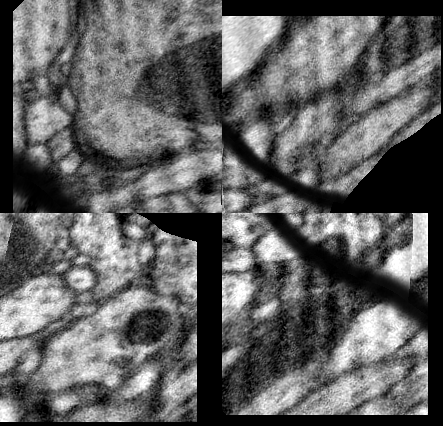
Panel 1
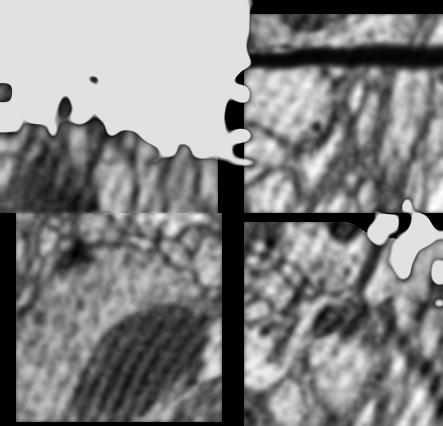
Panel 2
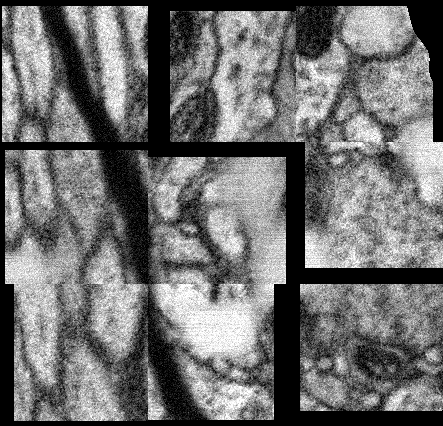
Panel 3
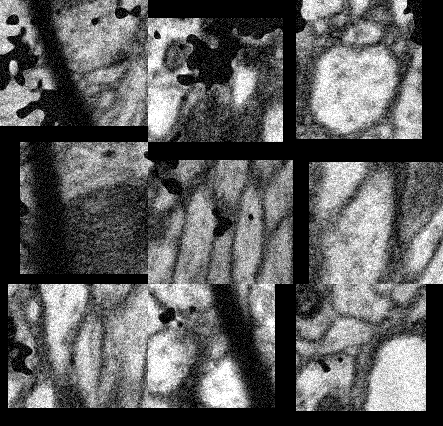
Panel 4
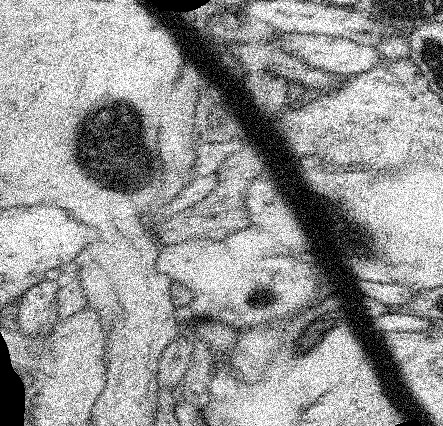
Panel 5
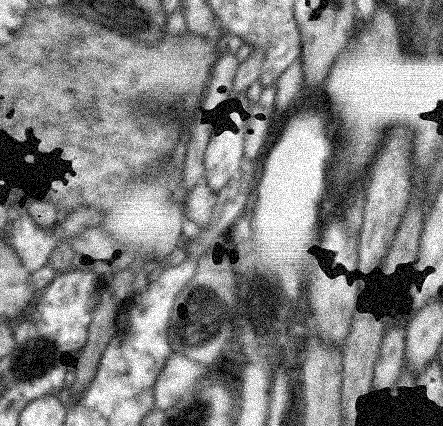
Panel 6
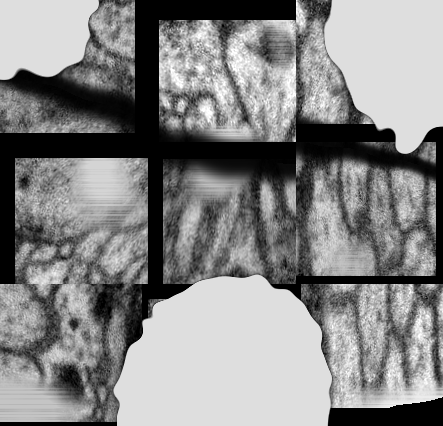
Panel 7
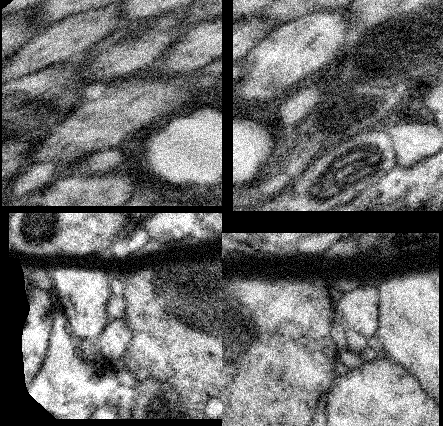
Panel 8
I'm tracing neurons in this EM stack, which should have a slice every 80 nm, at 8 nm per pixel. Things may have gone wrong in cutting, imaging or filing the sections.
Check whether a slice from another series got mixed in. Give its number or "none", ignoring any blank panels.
5

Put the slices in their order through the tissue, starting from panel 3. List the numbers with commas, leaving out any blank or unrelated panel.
3, 6, 7, 8, 1, 2, 4

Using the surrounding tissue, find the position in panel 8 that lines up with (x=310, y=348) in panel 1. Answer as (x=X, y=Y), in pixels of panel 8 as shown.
(x=383, y=29)

